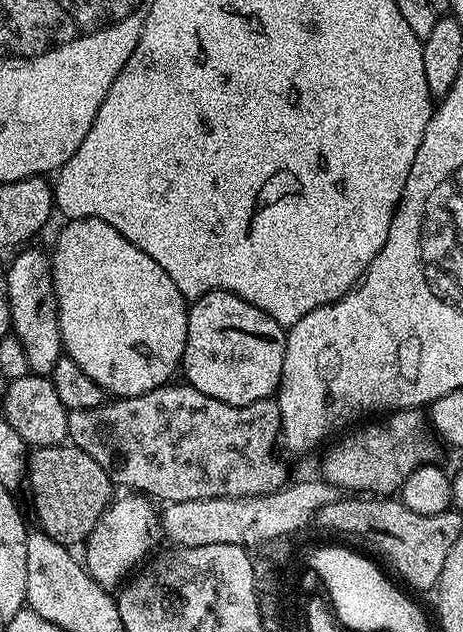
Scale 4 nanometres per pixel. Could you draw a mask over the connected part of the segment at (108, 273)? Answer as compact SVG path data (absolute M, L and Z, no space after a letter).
M100 218L72 220L63 223L63 225L62 233L59 234L54 248L52 247L50 258L52 282L58 303L58 321L60 322L63 353L70 356L72 362L76 362L76 366L80 366L80 370L84 370L84 374L88 374L88 378L92 378L92 382L96 382L96 386L100 386L103 393L109 394L111 397L139 396L145 392L151 392L153 388L163 387L173 377L170 375L179 371L182 362L184 346L188 338L188 301L180 294L180 290L176 290L176 282L172 282L172 278L168 278L168 274L164 274L164 270L160 270L160 265L152 262L152 258L148 258L148 254L144 254L144 250L140 250L140 246L132 246L132 242L128 242L128 238L124 238L124 234L120 234L120 230L116 230L116 226L108 226L108 222L104 222Z

